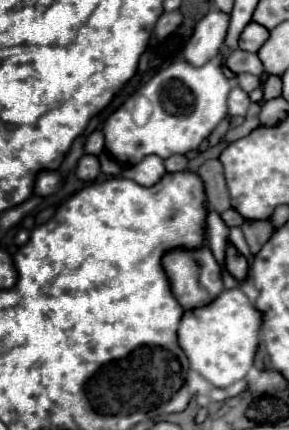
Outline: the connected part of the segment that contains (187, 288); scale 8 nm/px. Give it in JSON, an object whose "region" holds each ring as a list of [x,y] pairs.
{"region":[[[208,244],[190,250],[190,248],[172,248],[162,256],[162,268],[170,280],[170,288],[174,298],[184,306],[184,308],[196,308],[202,304],[212,302],[222,290],[222,266],[214,258],[212,250]]]}

